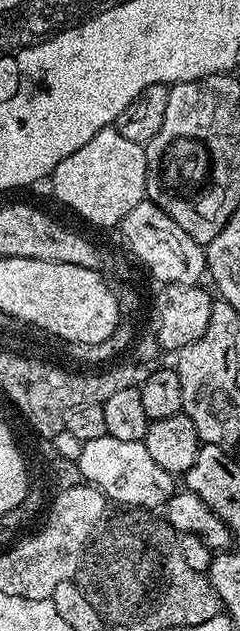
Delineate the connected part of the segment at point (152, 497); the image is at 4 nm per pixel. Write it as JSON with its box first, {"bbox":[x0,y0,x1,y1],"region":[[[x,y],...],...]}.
{"bbox":[76,438,178,510],"region":[[[90,438],[90,442],[80,444],[80,457],[76,459],[81,477],[91,487],[101,490],[109,501],[129,504],[132,510],[163,509],[172,496],[178,492],[177,481],[146,451],[143,440],[121,442],[119,438]]]}

